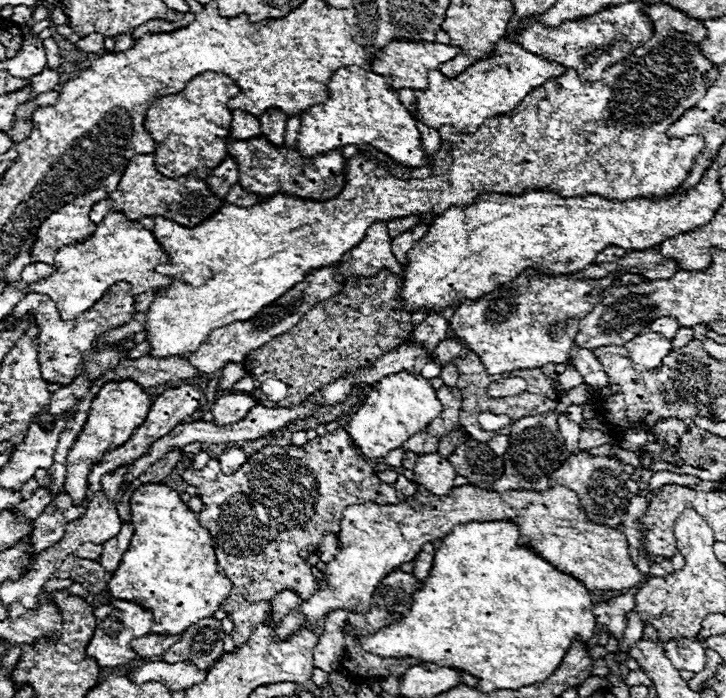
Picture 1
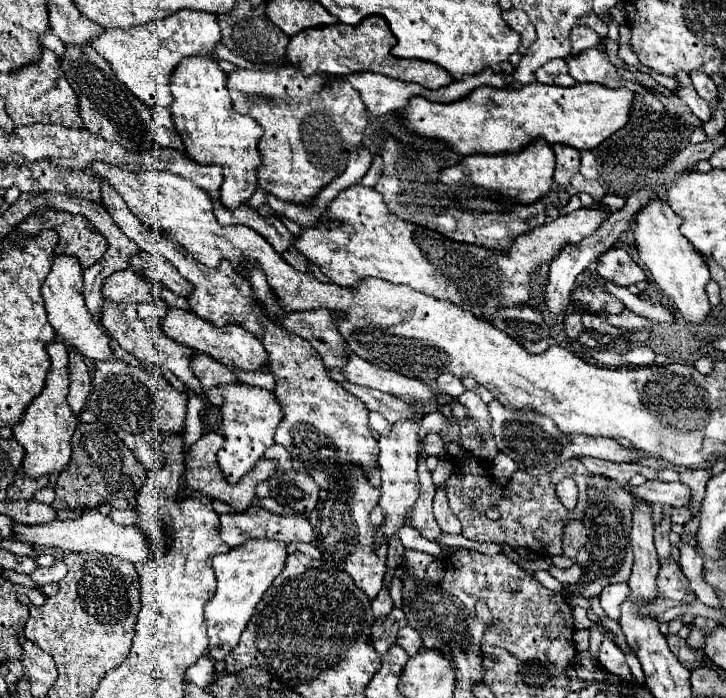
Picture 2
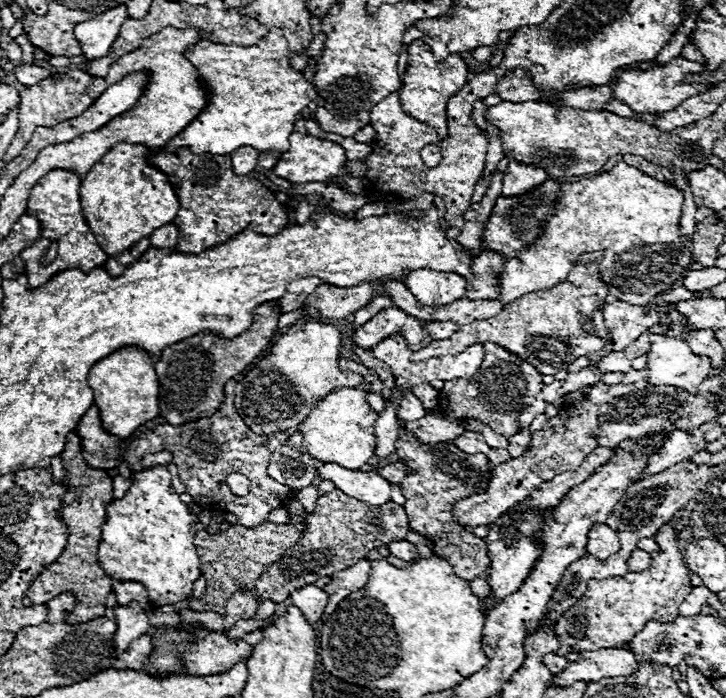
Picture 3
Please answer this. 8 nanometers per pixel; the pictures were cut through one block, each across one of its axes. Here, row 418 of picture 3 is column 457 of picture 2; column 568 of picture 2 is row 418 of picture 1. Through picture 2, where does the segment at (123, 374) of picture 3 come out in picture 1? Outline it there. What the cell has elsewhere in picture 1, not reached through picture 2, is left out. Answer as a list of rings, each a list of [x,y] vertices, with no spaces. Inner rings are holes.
[[[134,380],[108,382],[100,388],[96,398],[92,400],[88,420],[86,420],[84,428],[80,430],[78,438],[74,440],[74,446],[70,448],[70,454],[68,454],[68,474],[64,480],[64,492],[70,494],[74,506],[80,506],[86,500],[88,474],[90,474],[92,466],[98,464],[106,452],[116,450],[118,446],[122,446],[130,440],[134,430],[140,428],[142,422],[146,420],[146,416],[150,412],[150,404],[152,402],[150,402],[148,394]]]

